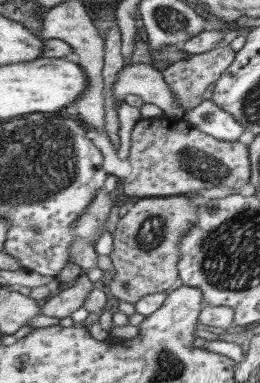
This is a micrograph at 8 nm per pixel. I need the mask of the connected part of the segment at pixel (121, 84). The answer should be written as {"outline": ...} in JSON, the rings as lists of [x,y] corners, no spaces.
{"outline":[[[143,63],[125,64],[116,74],[112,86],[112,95],[123,99],[127,94],[135,94],[144,103],[155,104],[165,116],[181,118],[185,113],[183,107],[176,103],[176,98],[168,89],[161,72]]]}

